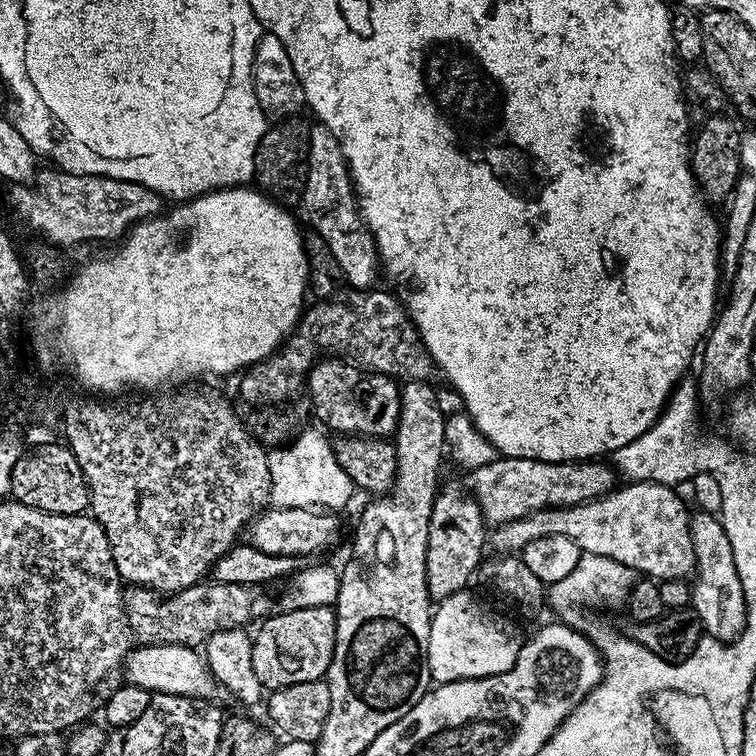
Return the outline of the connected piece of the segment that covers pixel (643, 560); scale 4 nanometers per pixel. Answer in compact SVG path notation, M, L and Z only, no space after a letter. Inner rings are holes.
M628 482L617 487L606 496L599 496L597 500L586 500L583 504L575 504L569 508L554 508L543 512L533 512L532 515L515 520L513 524L502 524L491 533L490 544L496 547L500 554L516 554L534 538L543 536L561 536L570 538L570 542L577 544L581 553L589 552L599 556L614 558L614 562L622 562L622 566L632 568L638 574L651 578L657 582L662 580L688 580L696 571L694 558L694 542L690 538L689 509L684 509L683 500L667 484L653 484L651 482Z

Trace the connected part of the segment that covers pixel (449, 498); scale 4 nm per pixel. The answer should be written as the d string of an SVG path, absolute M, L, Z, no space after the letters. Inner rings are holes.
M441 487L432 503L428 545L426 546L426 586L428 595L439 602L450 598L450 594L463 592L473 583L476 569L485 559L486 521L480 507L467 491Z

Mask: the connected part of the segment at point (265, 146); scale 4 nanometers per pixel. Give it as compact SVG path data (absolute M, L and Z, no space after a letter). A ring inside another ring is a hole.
M299 115L280 118L268 127L258 142L254 154L254 180L259 191L269 195L278 204L299 205L304 195L304 183L308 177L308 151L310 150L309 121Z

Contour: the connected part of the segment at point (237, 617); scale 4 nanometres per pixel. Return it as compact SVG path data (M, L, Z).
M201 582L175 594L161 598L151 588L132 586L124 592L124 607L131 635L136 636L141 645L146 644L184 644L187 648L199 649L208 643L218 629L225 626L244 626L252 616L252 607L256 600L252 597L253 589L243 584L218 584Z

